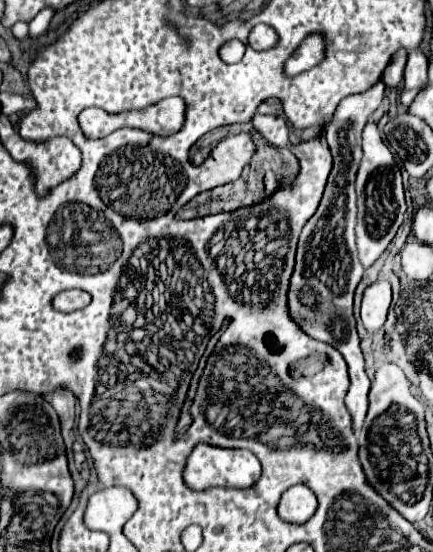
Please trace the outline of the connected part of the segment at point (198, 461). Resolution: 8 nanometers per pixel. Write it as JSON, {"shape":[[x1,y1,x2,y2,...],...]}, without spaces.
{"shape":[[207,444,195,446,195,450,191,452,187,466,185,466,185,482,187,482,187,486,191,486,195,490,205,490,211,486,245,488,245,486,251,486,255,480,259,480,259,474,261,474,261,464,253,452,215,448,215,446,207,446]]}

